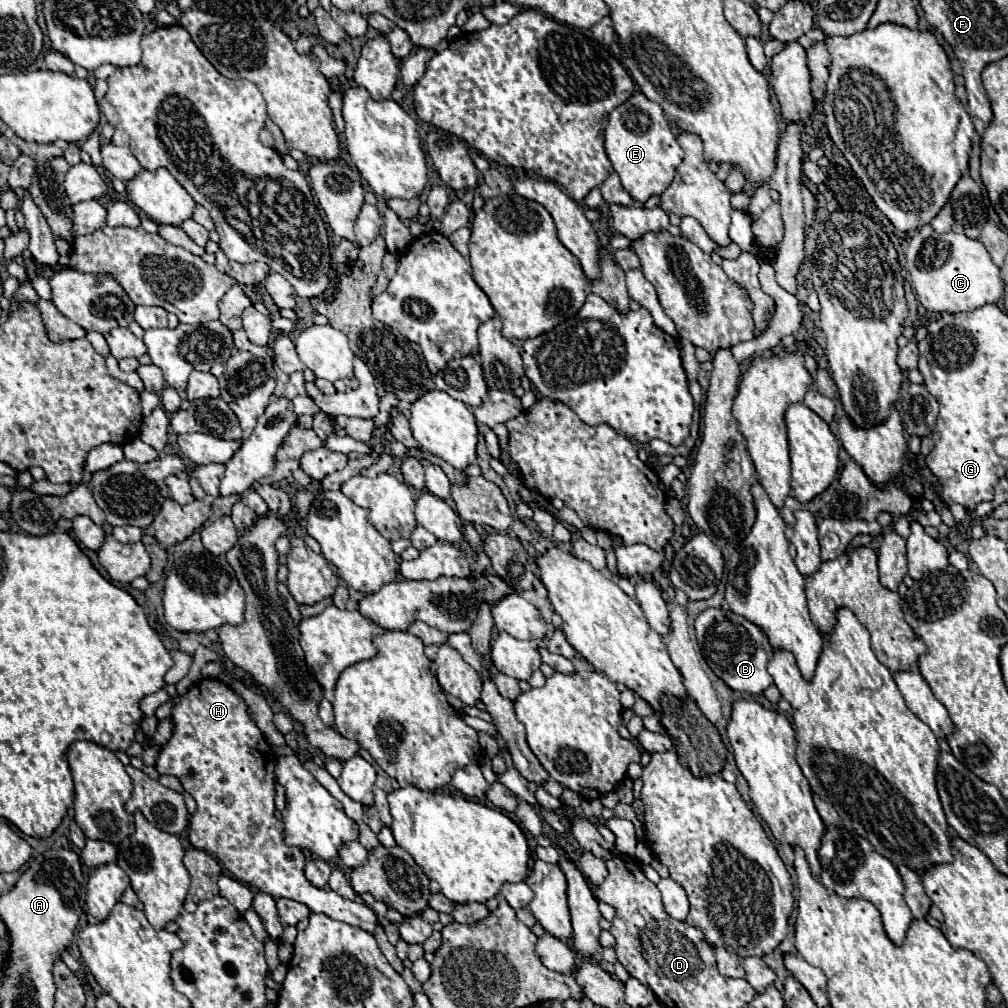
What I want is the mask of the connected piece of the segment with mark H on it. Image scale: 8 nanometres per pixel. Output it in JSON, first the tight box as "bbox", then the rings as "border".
{"bbox":[156,677,376,933],"border":[[[204,677],[196,681],[188,689],[188,693],[180,697],[178,703],[174,703],[170,719],[174,721],[174,731],[172,731],[172,737],[160,749],[156,771],[160,775],[178,777],[182,781],[184,791],[188,791],[198,805],[198,811],[190,817],[190,827],[188,827],[190,843],[196,849],[202,849],[214,855],[220,861],[220,865],[228,869],[236,879],[256,887],[258,891],[272,895],[274,899],[286,897],[286,899],[300,901],[312,913],[324,913],[332,919],[344,921],[348,925],[354,925],[372,933],[376,927],[376,915],[372,913],[372,909],[366,907],[364,903],[348,901],[340,897],[338,893],[334,893],[332,889],[314,887],[304,875],[306,857],[300,851],[300,847],[288,847],[288,843],[284,843],[284,821],[274,815],[276,811],[276,803],[274,803],[276,753],[270,749],[268,739],[250,717],[248,705],[244,703],[244,699],[236,695],[220,679]]]}

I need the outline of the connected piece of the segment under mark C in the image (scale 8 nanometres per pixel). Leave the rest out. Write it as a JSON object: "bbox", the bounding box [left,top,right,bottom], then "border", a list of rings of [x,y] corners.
{"bbox":[906,225,1004,313],"border":[[[930,225],[920,227],[910,243],[908,243],[908,251],[906,251],[906,269],[910,273],[910,283],[922,303],[922,307],[930,313],[942,313],[942,311],[950,311],[950,313],[958,313],[958,311],[972,311],[976,307],[982,307],[986,303],[996,303],[1002,293],[1004,293],[1004,283],[1000,277],[1000,269],[992,263],[986,247],[976,241],[976,239],[968,239],[966,235],[960,233],[936,233]]]}

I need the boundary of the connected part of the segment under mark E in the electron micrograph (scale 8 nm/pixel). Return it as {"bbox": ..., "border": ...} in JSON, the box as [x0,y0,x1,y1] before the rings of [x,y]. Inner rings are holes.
{"bbox":[604,91,682,203],"border":[[[636,91],[608,115],[604,139],[608,159],[612,161],[614,171],[620,175],[622,187],[636,203],[646,203],[646,199],[652,195],[664,193],[664,189],[672,183],[678,165],[682,163],[682,149],[668,119],[664,117],[664,111],[640,91]]]}

